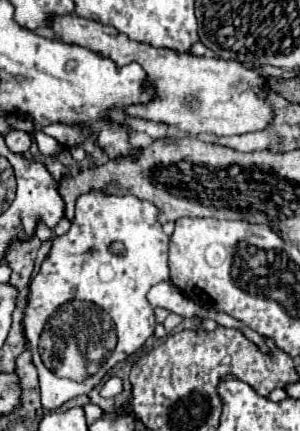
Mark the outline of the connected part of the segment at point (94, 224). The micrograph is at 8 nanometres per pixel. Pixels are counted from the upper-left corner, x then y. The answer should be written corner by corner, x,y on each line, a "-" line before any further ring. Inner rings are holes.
101,192
79,196
71,228
67,234
53,238
53,246
43,260
41,270
31,280
27,308
23,312
23,324
31,324
31,352
39,370
43,408
57,410
67,400
87,394
117,362
123,362
127,356
137,352
145,340
153,336
157,322
153,306
147,302
147,292
153,284
163,280
169,280
167,234
157,222
157,208
149,202
137,200
135,196
105,196
-
113,242
121,242
125,246
125,254
111,254
-
71,300
85,300
101,306
111,314
117,332
117,346
109,360
99,368
97,374
85,378
83,382
57,378
45,368
37,352
37,338
43,330
43,324
51,316
51,310

